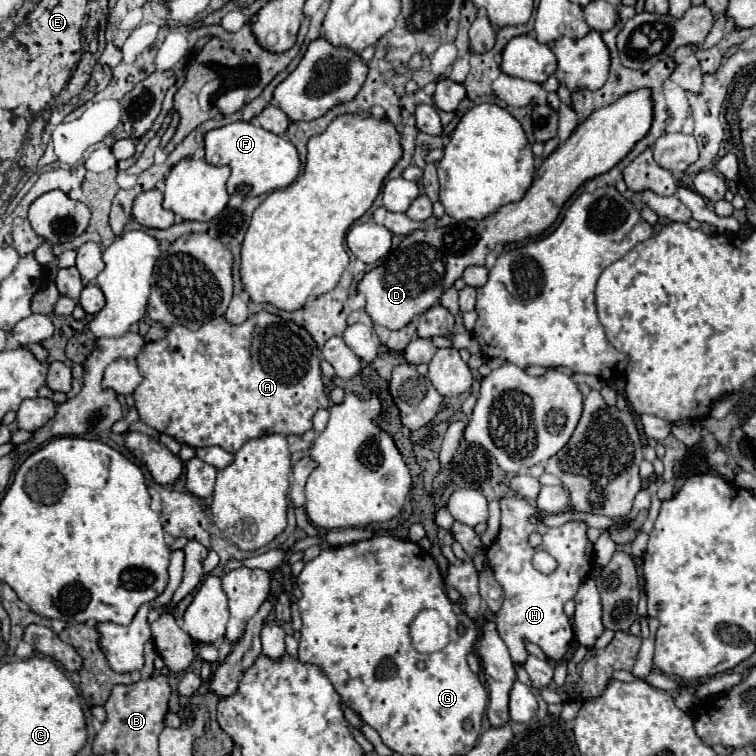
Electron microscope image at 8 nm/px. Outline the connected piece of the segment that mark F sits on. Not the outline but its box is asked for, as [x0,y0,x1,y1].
[204,122,300,196]

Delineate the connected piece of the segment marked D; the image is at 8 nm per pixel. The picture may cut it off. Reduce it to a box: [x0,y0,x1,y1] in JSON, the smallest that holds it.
[358,88,652,330]

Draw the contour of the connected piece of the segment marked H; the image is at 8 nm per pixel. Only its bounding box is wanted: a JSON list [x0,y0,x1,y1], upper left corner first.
[486,498,592,664]

